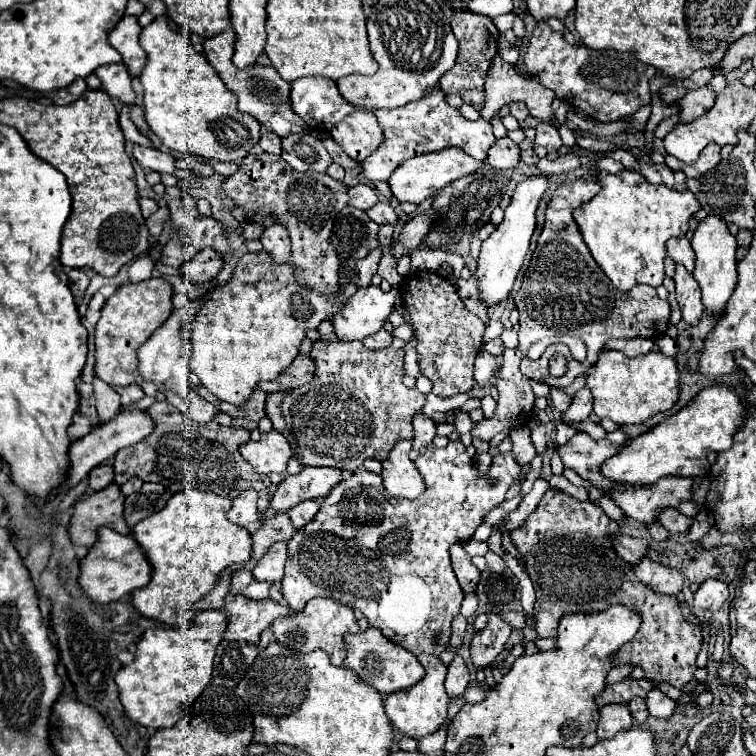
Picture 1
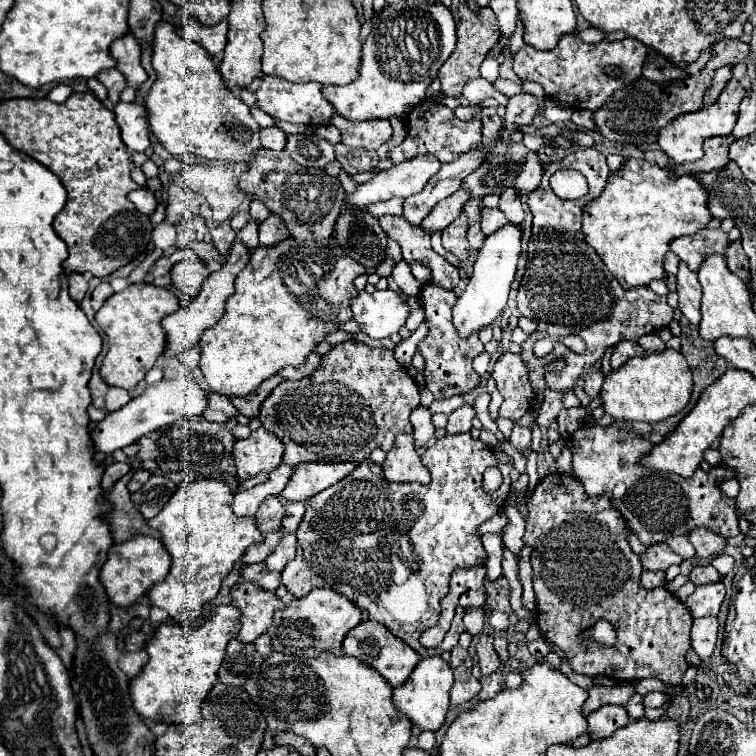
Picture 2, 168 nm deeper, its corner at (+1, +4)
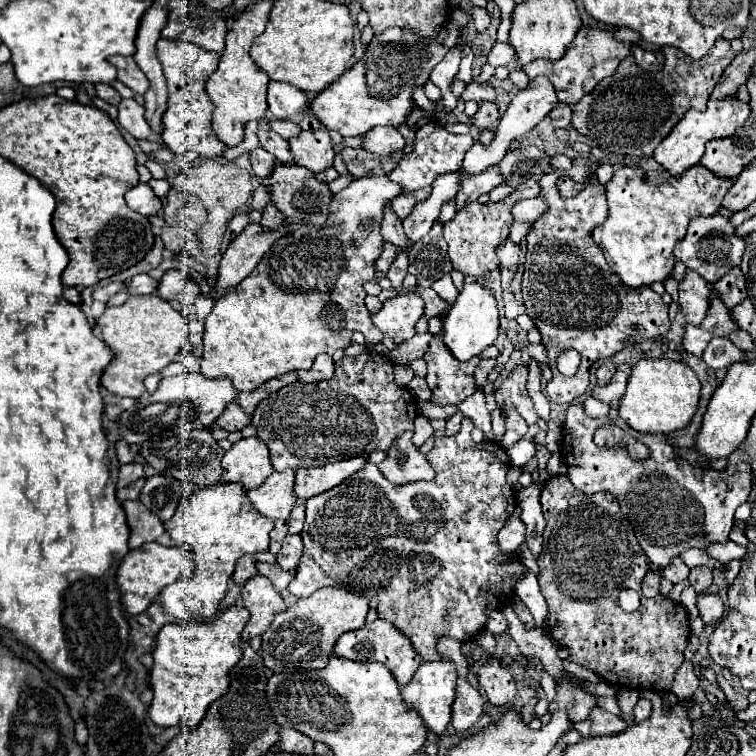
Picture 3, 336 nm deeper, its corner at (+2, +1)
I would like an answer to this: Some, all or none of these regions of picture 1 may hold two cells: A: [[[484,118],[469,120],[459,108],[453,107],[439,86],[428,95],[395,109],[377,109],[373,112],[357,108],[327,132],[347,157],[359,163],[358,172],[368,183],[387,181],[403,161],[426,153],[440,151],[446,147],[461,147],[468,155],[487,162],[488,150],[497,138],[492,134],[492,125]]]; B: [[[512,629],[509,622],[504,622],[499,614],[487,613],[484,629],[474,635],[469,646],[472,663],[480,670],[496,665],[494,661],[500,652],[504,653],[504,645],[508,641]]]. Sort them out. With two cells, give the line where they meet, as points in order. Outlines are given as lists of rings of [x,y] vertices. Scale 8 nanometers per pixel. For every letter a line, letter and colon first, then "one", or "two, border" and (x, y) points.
A: two, border (373, 111), (373, 115), (382, 132), (382, 138), (377, 147), (359, 164)
B: one

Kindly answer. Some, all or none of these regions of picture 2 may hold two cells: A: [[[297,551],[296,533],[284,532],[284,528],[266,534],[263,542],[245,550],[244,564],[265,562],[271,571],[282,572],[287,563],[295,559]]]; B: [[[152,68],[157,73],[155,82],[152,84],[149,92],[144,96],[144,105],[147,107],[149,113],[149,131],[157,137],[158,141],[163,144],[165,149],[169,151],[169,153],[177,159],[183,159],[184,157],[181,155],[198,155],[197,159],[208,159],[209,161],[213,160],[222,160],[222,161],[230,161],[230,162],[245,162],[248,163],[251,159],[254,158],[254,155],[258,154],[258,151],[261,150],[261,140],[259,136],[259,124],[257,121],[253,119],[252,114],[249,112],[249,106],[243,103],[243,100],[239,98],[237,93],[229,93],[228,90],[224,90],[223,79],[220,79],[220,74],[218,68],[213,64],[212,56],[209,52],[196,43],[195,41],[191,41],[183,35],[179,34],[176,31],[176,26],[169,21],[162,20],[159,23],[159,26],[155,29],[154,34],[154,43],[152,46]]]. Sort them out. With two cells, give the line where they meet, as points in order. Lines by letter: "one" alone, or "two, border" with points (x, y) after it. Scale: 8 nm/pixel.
A: two, border (283, 531), (273, 550), (264, 561)
B: one

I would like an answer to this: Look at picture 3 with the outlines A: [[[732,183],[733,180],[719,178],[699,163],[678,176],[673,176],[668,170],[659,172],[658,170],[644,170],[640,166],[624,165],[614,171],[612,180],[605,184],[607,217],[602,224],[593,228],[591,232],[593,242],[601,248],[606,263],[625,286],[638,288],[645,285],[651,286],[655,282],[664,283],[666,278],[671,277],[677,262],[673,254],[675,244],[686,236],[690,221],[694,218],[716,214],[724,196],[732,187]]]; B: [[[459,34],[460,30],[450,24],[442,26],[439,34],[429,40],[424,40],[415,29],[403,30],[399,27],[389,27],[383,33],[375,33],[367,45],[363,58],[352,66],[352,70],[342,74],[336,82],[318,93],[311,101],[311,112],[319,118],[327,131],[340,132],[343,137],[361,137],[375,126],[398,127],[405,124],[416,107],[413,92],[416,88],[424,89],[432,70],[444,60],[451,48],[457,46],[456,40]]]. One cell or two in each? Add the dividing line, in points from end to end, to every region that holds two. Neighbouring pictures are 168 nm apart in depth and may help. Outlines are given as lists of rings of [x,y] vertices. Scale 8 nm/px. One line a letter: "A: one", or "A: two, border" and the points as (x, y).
A: one
B: one

